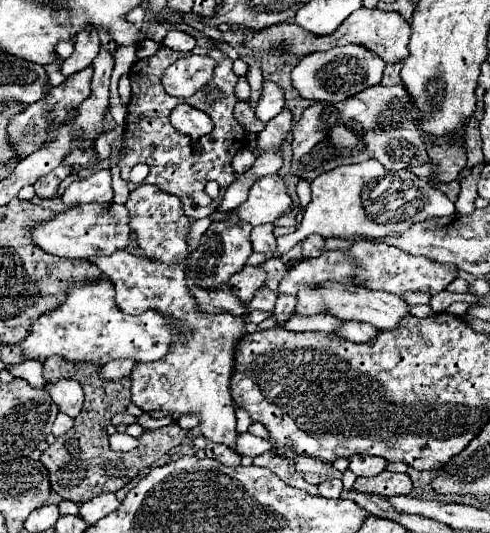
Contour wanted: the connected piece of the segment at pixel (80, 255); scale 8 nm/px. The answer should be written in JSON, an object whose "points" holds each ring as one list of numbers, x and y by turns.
{"points":[[87,203,79,207,69,207,65,211,55,213,53,219,37,221,29,235,37,247,41,247,45,253,69,257,69,259,89,259,95,255,111,255,117,249,125,249,131,231,129,231,129,211,125,205,117,203]]}

